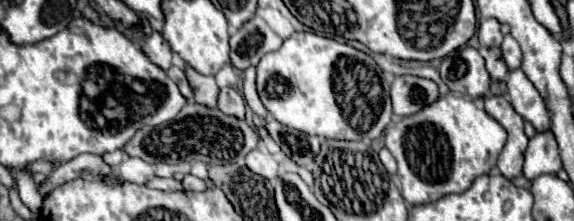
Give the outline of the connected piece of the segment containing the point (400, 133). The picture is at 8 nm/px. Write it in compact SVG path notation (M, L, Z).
M450 93L446 97L440 97L436 103L432 103L432 107L424 107L424 111L412 117L398 119L386 131L386 147L390 149L390 153L398 163L396 175L400 181L402 197L412 205L424 205L438 201L440 197L450 193L464 193L476 177L490 173L504 147L504 129L484 109L478 109L474 101Z

